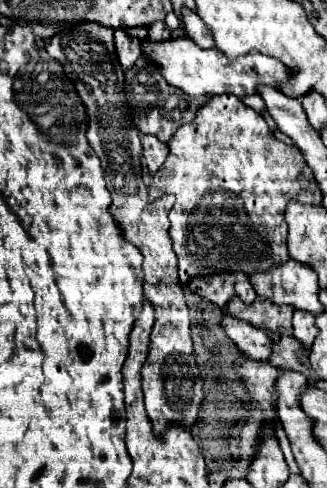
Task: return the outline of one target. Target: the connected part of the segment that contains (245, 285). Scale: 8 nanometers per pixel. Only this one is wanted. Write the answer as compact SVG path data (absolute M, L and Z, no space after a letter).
M214 273L206 277L194 277L190 281L190 289L208 299L210 303L222 307L228 303L230 297L238 295L242 301L250 303L256 299L256 291L250 285L246 273Z

